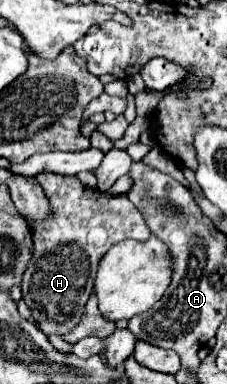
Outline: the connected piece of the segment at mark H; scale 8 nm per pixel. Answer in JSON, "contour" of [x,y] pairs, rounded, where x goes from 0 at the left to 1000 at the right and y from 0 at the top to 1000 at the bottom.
{"contour":[[[185,445],[159,466],[220,518],[229,570],[132,586],[150,664],[97,727],[97,779],[132,799],[141,831],[159,831],[185,867],[300,872],[370,820],[441,674],[502,633],[546,622],[643,628],[661,602],[555,508],[467,508],[432,492],[388,492],[317,456]]]}

